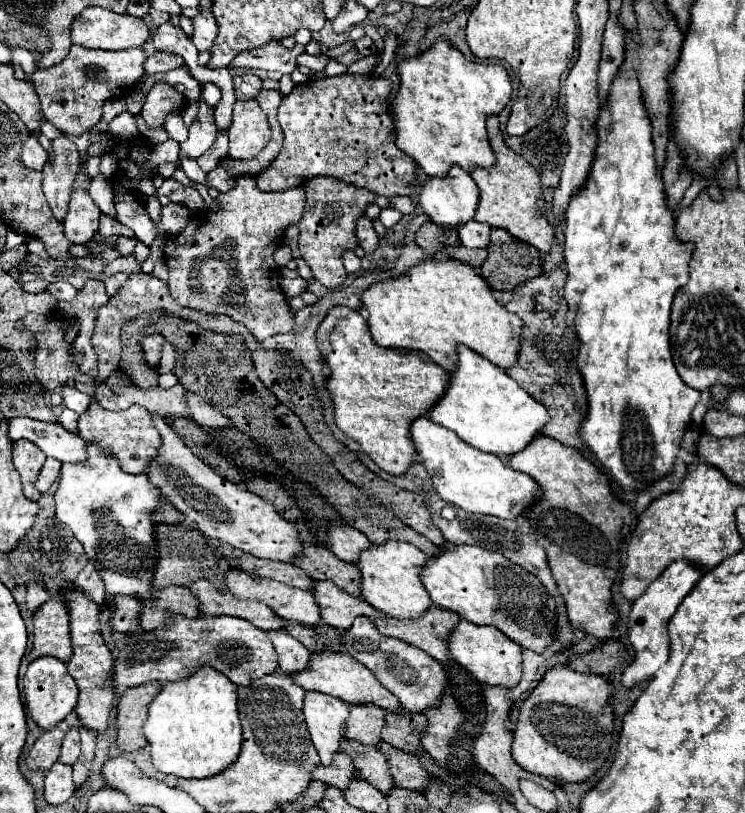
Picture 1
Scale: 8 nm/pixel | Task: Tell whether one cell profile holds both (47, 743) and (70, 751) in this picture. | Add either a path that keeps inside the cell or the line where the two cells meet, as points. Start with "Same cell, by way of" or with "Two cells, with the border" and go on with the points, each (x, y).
Two cells, with the border (59, 761), (63, 737), (66, 735), (67, 729), (71, 728)

